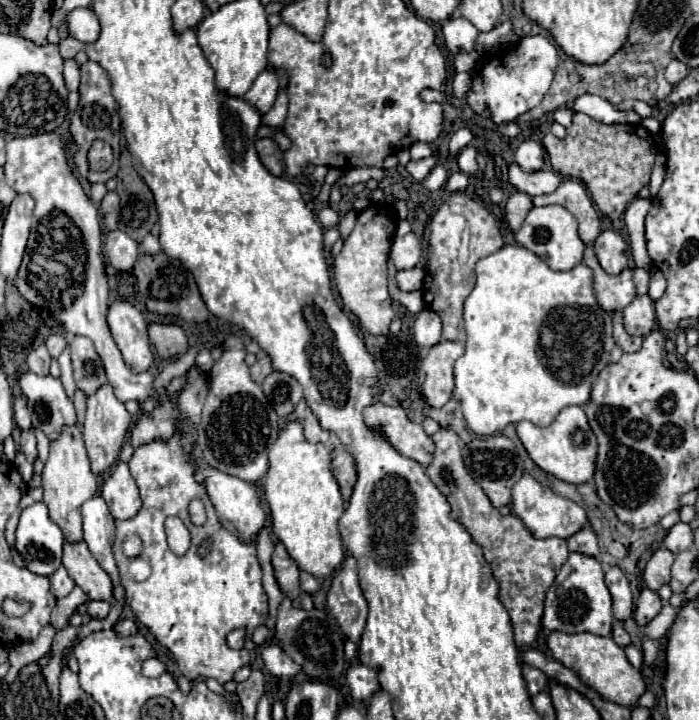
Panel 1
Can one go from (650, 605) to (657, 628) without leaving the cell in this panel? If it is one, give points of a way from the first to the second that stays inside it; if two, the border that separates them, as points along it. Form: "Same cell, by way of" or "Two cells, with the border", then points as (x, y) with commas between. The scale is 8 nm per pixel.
Two cells, with the border (643, 628), (646, 627), (660, 613), (660, 610), (662, 610), (663, 608), (663, 603)

